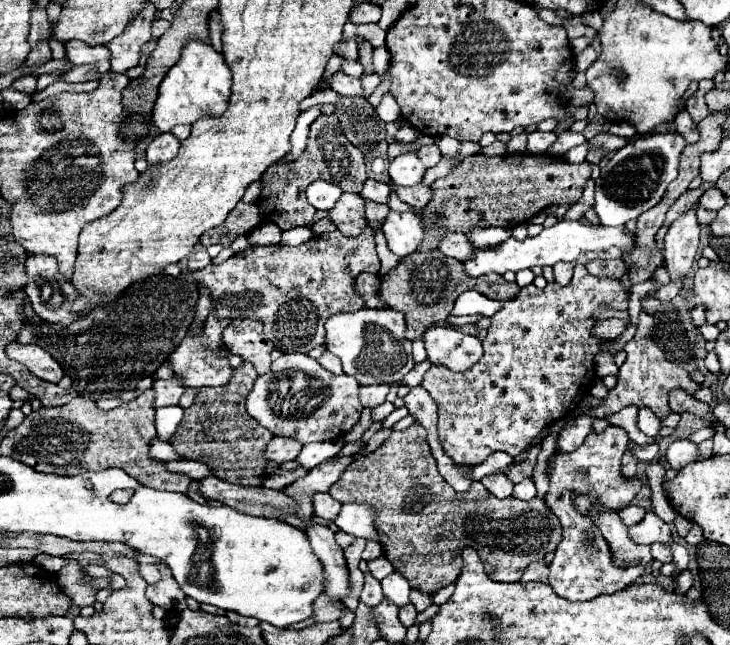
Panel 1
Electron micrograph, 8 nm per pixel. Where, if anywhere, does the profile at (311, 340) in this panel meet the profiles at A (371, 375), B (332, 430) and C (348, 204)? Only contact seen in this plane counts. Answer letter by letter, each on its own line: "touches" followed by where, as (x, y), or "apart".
A: touches (332, 315)
B: touches (295, 353)
C: touches (351, 236)

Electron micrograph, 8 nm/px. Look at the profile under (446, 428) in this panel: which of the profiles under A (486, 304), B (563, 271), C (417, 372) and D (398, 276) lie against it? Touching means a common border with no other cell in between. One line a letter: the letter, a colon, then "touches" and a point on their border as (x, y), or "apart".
A: touches (497, 310)
B: touches (570, 279)
C: touches (424, 374)
D: touches (512, 298)

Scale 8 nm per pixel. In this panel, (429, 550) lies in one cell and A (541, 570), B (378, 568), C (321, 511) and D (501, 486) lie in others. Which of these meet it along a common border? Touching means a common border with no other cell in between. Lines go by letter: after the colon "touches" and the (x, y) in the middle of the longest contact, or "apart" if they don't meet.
A: touches (528, 566)
B: touches (389, 562)
C: touches (334, 498)
D: touches (491, 492)

